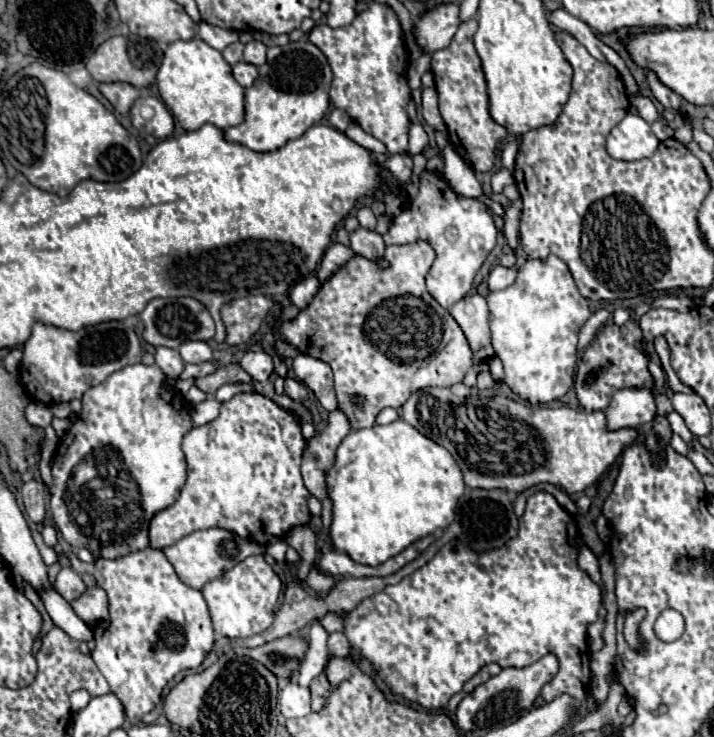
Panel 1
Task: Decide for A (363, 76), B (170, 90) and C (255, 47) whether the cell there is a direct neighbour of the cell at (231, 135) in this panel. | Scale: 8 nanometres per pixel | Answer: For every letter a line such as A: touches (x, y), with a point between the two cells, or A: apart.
A: touches (329, 67)
B: touches (244, 112)
C: touches (266, 58)

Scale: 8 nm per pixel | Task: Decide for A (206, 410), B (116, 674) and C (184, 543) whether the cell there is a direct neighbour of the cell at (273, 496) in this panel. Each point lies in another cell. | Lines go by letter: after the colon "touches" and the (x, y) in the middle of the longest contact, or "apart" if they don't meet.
A: touches (212, 419)
B: touches (155, 548)
C: touches (217, 527)

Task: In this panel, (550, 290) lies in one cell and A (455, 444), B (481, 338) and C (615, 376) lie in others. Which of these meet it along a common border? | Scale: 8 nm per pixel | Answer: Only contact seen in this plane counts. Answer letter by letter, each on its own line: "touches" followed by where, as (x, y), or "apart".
A: touches (535, 404)
B: touches (489, 325)
C: touches (576, 369)

